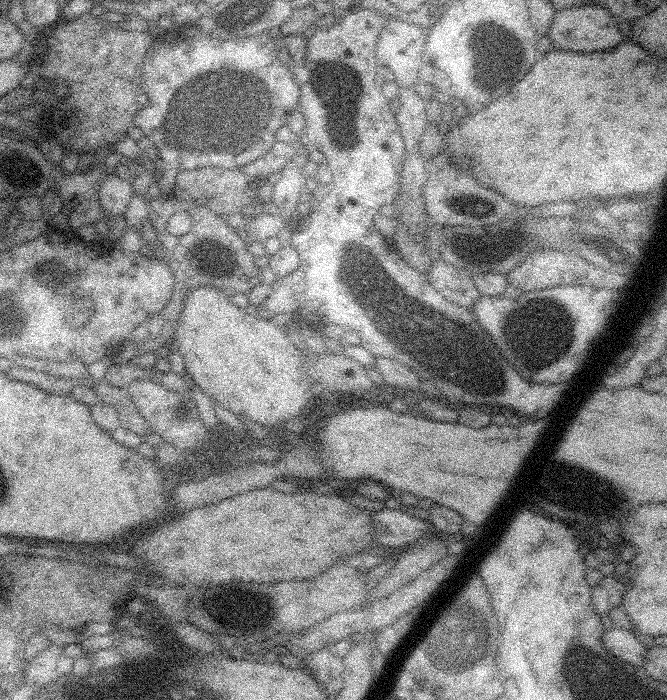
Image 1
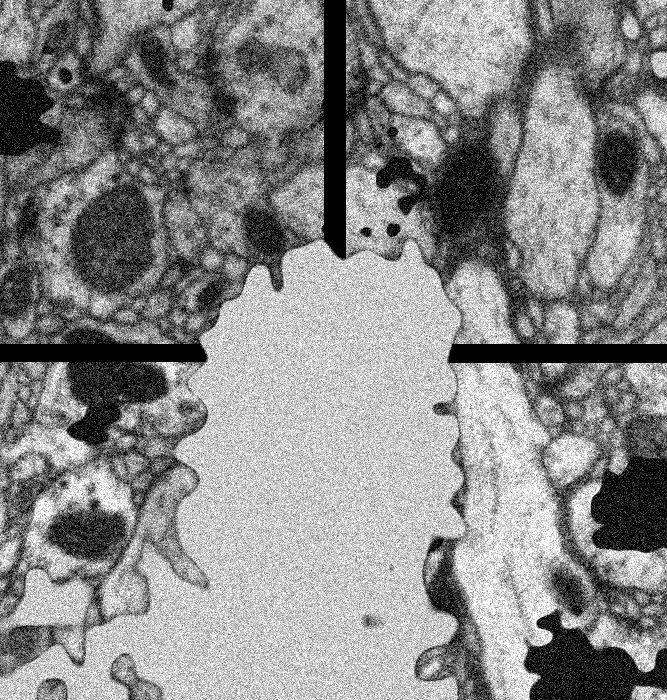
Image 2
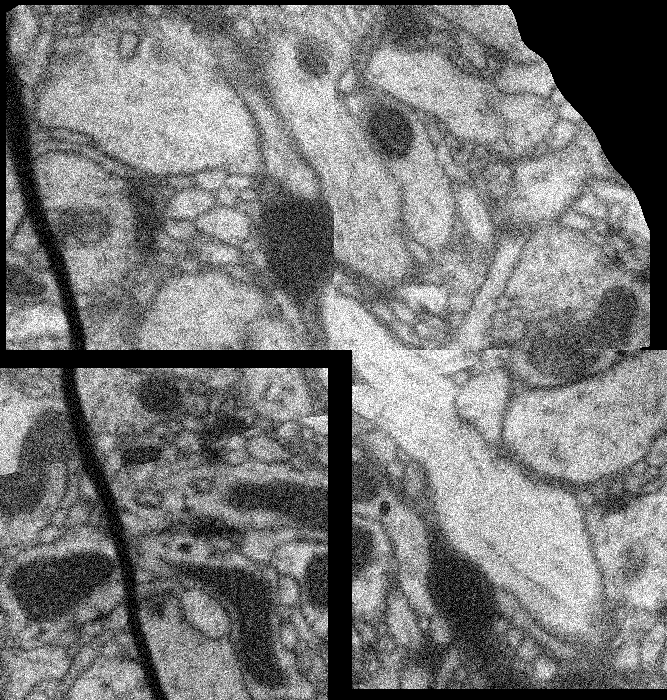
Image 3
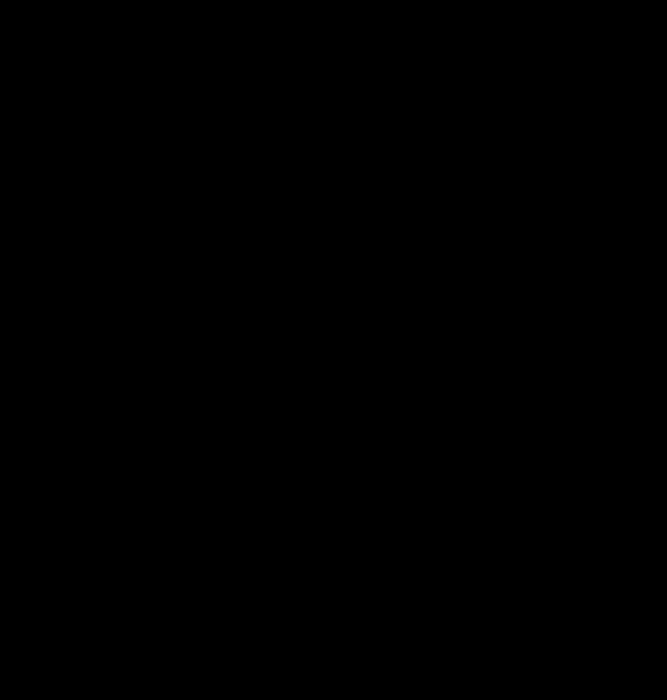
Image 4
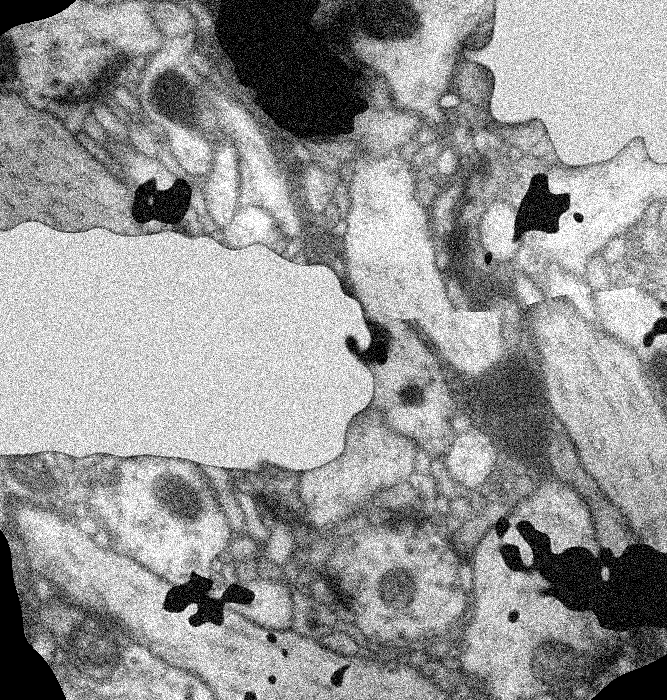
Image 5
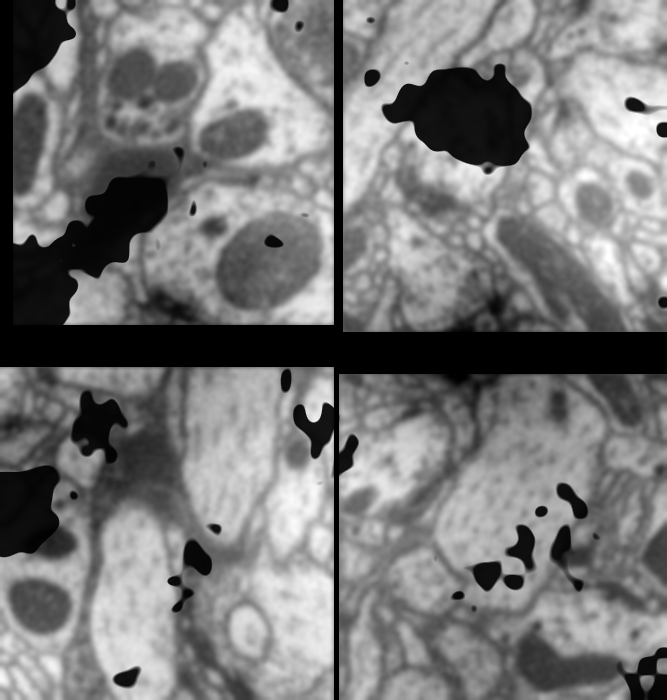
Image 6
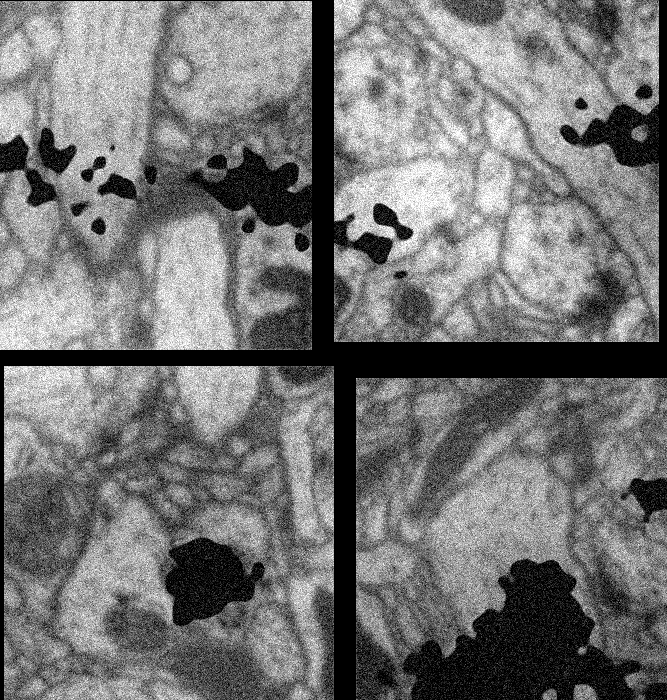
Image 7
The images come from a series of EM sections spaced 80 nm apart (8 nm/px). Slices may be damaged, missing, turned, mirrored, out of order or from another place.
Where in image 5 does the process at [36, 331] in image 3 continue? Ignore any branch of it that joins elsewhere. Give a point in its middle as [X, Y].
[268, 602]

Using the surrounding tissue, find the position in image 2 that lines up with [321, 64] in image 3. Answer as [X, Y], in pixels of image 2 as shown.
[580, 42]

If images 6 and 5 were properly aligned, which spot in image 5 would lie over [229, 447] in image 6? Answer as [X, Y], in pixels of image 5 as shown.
[610, 413]

